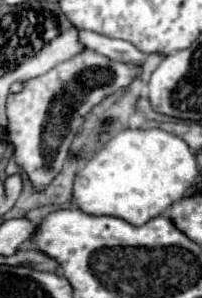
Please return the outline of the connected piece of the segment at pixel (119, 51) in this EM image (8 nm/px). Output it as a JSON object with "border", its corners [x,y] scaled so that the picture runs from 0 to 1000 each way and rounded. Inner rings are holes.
{"border":[[[386,101],[386,128],[396,128],[396,148],[416,161],[495,174],[495,181],[515,181],[554,201],[614,208],[614,215],[703,215],[723,195],[723,181],[703,181],[644,141],[564,134],[564,128],[535,128],[535,121],[446,107],[446,101]]]}

